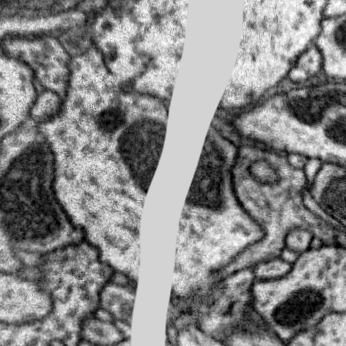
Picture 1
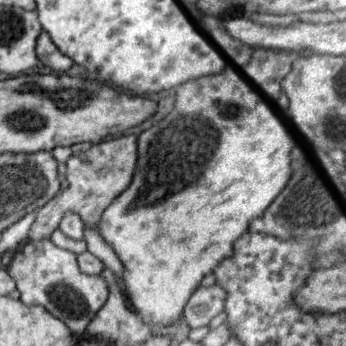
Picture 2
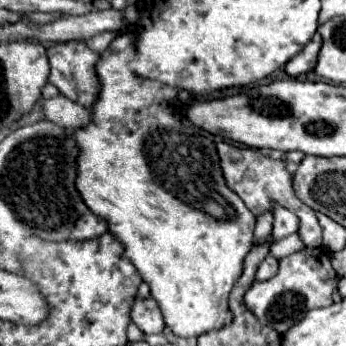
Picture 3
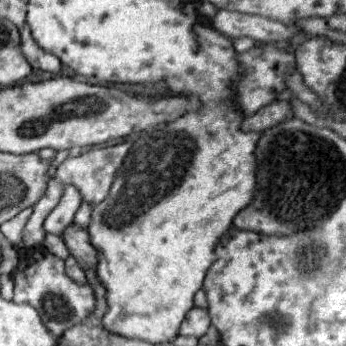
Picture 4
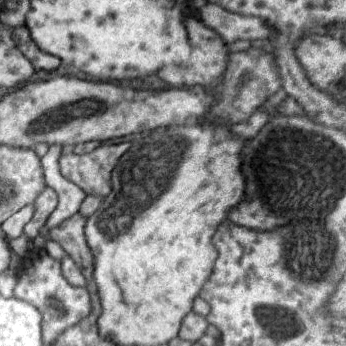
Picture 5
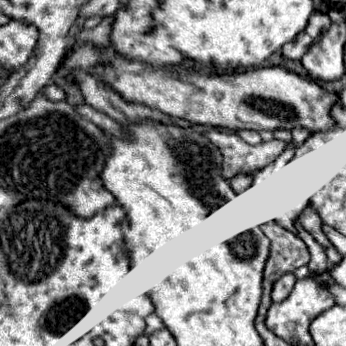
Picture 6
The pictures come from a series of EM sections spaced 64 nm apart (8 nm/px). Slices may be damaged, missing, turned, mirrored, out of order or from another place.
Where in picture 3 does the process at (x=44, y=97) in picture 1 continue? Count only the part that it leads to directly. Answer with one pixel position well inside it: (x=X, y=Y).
(x=66, y=114)

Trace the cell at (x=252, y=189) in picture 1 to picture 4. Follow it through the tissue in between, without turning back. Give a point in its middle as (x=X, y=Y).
(x=93, y=174)

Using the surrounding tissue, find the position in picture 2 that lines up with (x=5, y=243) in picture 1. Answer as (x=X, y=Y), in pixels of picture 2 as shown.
(x=335, y=235)

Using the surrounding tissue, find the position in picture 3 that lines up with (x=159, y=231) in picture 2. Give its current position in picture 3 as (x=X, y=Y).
(x=191, y=235)

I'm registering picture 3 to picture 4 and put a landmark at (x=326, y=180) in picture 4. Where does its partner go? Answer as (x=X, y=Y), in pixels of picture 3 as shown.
(x=19, y=180)

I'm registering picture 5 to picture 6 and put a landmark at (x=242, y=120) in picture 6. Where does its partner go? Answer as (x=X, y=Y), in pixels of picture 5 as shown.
(x=98, y=127)

